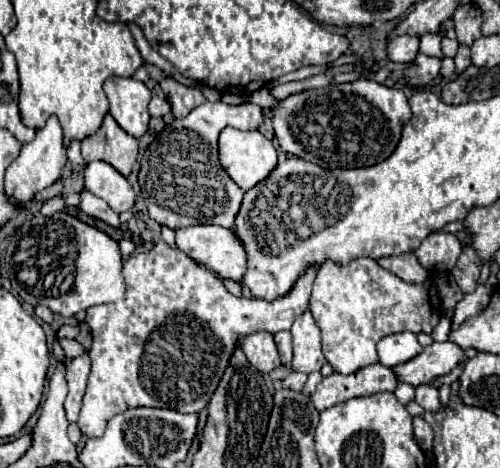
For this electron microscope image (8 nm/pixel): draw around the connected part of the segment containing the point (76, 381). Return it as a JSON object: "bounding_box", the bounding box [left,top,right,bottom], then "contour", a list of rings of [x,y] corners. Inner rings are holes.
{"bounding_box":[65,352,89,422],"contour":[[[85,352],[83,356],[69,360],[67,362],[67,398],[65,402],[69,402],[69,422],[75,422],[79,416],[79,408],[81,408],[81,398],[85,394],[85,384],[87,384],[87,376],[89,376],[89,354]]]}

